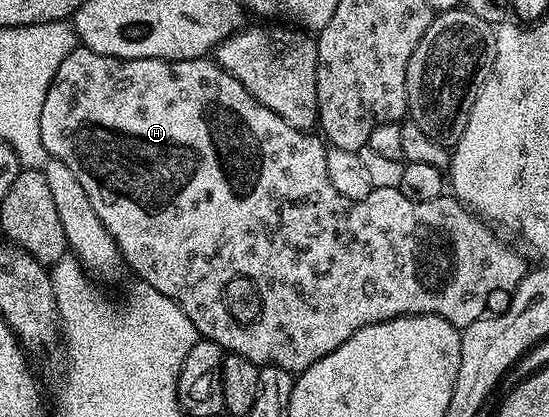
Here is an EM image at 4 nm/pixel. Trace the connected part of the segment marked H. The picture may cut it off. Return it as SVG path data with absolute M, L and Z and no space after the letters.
M77 47L73 53L66 55L66 59L62 59L62 67L58 67L58 71L50 83L50 91L46 91L46 103L42 103L42 123L40 124L38 140L44 144L44 149L48 152L47 156L49 158L66 163L66 167L70 167L70 171L74 171L74 179L78 179L78 183L82 183L82 188L86 190L86 195L90 195L90 204L94 207L98 219L102 219L106 231L112 236L116 246L120 248L120 256L123 264L127 268L129 265L141 277L139 280L143 284L162 291L162 295L166 295L174 303L178 303L178 307L182 307L182 311L188 316L190 323L194 323L197 334L201 338L218 343L220 348L228 353L242 355L261 367L265 365L277 365L278 367L282 367L287 373L299 375L314 363L318 363L318 359L330 355L330 351L342 347L342 343L346 343L346 339L350 339L350 335L354 335L362 327L373 325L379 321L389 321L395 317L432 313L436 317L446 319L451 325L457 327L469 325L470 323L474 323L479 317L485 316L487 309L484 308L487 307L492 293L498 292L499 289L511 291L524 278L526 264L524 265L523 259L506 242L499 241L491 233L493 230L481 218L477 217L471 209L461 205L451 195L445 195L438 199L430 199L429 201L415 201L414 199L406 199L406 195L402 195L400 188L372 189L370 195L366 195L366 199L353 202L342 195L338 195L338 191L334 191L334 187L330 183L330 175L326 171L326 167L322 164L322 158L326 148L325 142L319 136L316 136L317 138L312 136L316 135L302 129L290 127L290 123L286 123L286 119L282 119L280 115L274 111L270 111L270 107L262 107L262 103L258 103L258 99L254 99L250 95L250 91L246 91L246 87L242 87L242 83L238 83L238 79L234 79L234 75L230 75L225 69L221 69L215 60L164 61L162 59L154 59L153 57L150 59L122 59L121 57L102 55L98 51L90 51L83 47Z

